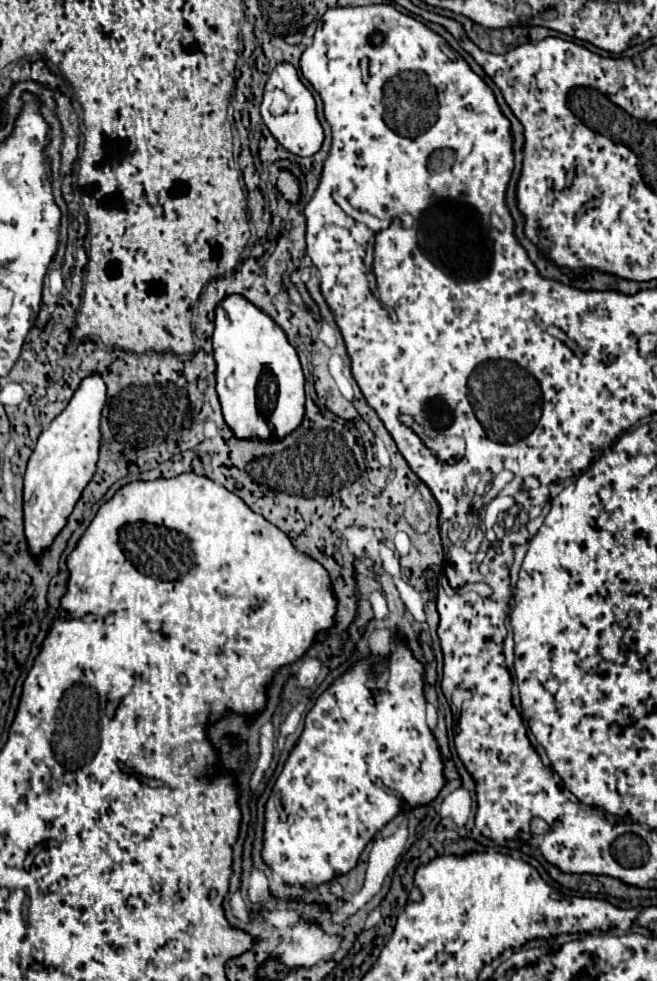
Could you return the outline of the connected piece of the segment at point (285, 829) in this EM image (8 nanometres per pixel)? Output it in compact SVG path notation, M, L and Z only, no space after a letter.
M394 642L390 664L386 666L384 690L372 692L368 684L368 678L372 678L368 674L370 662L374 662L374 658L358 662L344 678L336 680L308 712L304 732L274 786L274 790L282 792L286 820L278 812L272 812L270 802L266 806L262 856L272 872L288 884L318 884L346 874L356 866L364 846L384 824L400 810L432 802L444 786L444 764L424 714L424 666L414 660L404 642Z

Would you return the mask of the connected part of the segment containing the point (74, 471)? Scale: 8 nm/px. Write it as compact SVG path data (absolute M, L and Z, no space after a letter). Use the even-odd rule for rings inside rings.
M88 376L72 396L70 404L40 434L24 474L24 530L28 550L40 558L50 550L56 536L68 524L68 518L82 496L82 490L96 472L100 446L100 412L104 406L106 386L100 376Z

